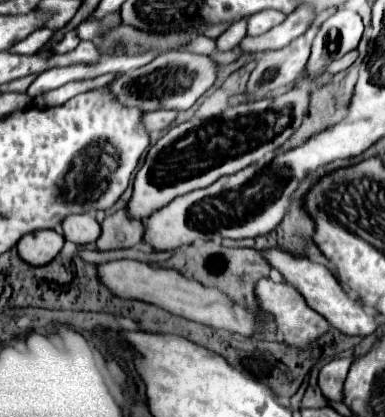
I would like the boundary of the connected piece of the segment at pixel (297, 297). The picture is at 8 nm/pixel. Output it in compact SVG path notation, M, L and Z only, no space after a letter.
M264 277L264 279L260 279L260 283L256 283L256 301L258 301L258 307L262 313L270 313L274 317L276 329L282 333L282 341L290 347L306 349L330 329L328 321L322 315L318 315L316 311L312 311L300 293L286 289L282 283L272 281L270 277Z

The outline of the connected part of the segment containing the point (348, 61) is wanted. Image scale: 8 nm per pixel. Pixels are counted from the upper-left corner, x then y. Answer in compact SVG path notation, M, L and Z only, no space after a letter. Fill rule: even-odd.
M354 49L354 51L350 51L348 55L344 55L344 57L336 59L336 61L332 61L332 63L330 63L330 67L328 67L328 73L336 75L336 73L340 73L340 71L348 69L348 67L350 67L350 65L356 61L356 57L358 57L358 51Z

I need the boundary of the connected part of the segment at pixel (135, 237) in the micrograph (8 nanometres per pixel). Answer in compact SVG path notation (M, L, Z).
M120 209L102 221L102 235L96 241L96 251L130 249L142 241L144 225L142 221L128 219L126 211Z

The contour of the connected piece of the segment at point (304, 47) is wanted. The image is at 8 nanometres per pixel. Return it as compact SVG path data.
M310 27L304 35L288 43L288 47L266 51L264 57L258 61L256 69L250 73L246 93L254 99L262 99L276 89L294 83L304 71L304 65L310 57L310 45L316 31L316 27Z

